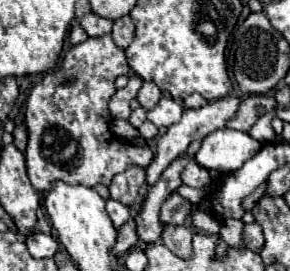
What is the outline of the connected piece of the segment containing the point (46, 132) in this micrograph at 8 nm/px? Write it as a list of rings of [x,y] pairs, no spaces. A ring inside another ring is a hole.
[[[111,34],[99,38],[87,38],[85,42],[73,46],[59,68],[47,72],[39,84],[33,86],[27,108],[25,108],[25,128],[27,128],[27,176],[31,186],[39,192],[47,192],[51,182],[79,182],[85,186],[105,184],[117,172],[127,170],[127,166],[149,166],[153,160],[151,148],[139,148],[129,142],[121,142],[109,132],[111,114],[107,104],[111,94],[115,94],[115,78],[127,74],[129,66],[125,52],[119,50]]]

